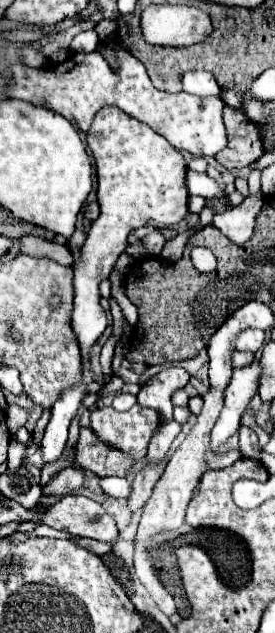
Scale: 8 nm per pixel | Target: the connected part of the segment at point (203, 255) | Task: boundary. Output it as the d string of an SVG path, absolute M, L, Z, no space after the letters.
M195 247L191 251L191 259L193 259L193 265L201 271L201 273L211 273L215 269L215 257L211 255L209 249L203 249L203 247Z

